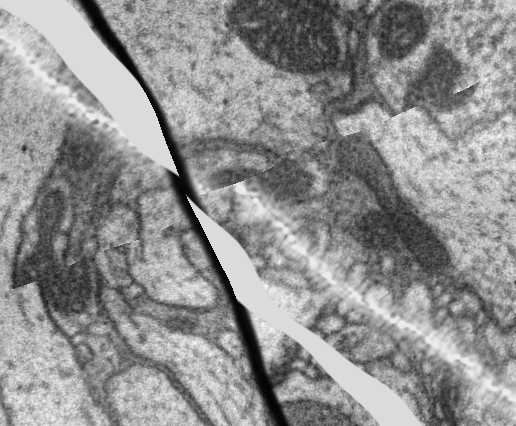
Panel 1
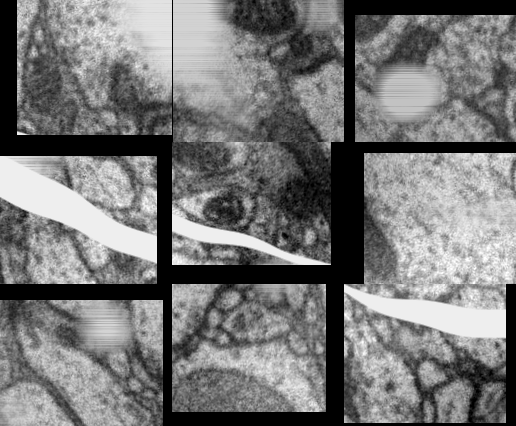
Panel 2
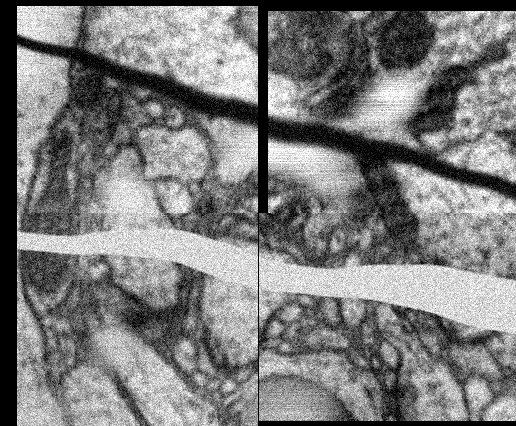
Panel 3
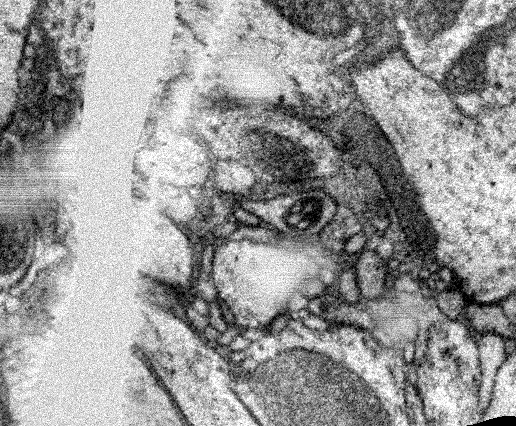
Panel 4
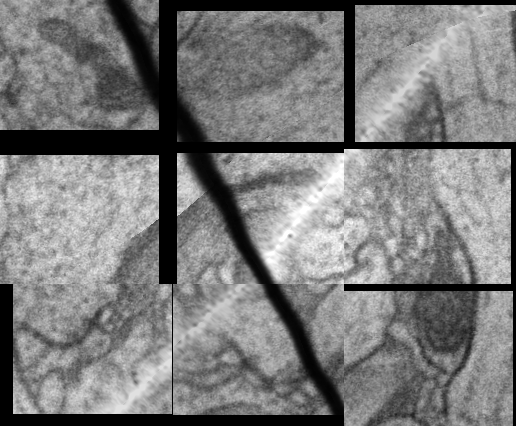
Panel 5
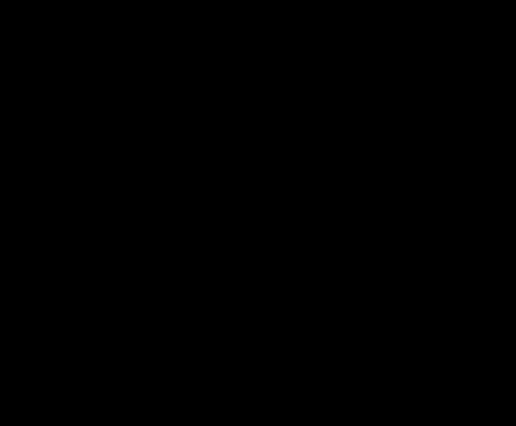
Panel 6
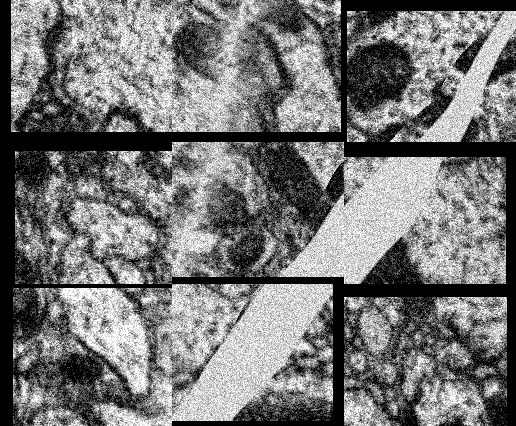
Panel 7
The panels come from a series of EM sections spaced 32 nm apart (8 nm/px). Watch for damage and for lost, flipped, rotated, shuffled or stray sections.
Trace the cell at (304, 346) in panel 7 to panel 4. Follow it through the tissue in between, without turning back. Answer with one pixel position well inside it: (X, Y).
(297, 302)

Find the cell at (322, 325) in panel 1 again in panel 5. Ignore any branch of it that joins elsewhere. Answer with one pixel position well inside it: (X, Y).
(208, 346)

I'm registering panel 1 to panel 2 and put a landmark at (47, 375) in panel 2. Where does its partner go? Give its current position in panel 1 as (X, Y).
(161, 358)

